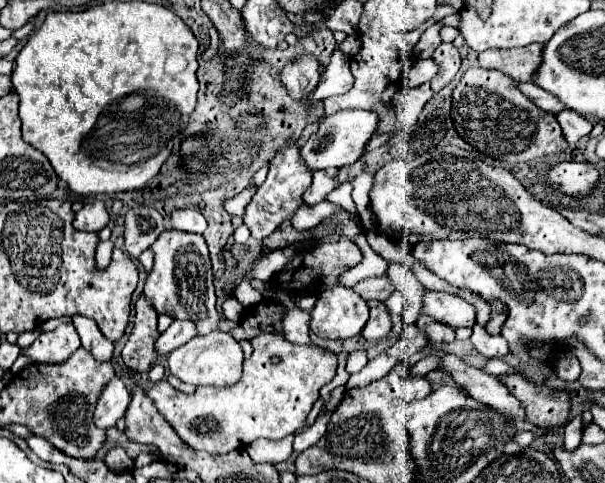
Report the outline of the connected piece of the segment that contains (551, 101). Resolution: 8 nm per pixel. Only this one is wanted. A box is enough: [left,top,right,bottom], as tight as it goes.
[515,82,565,114]

